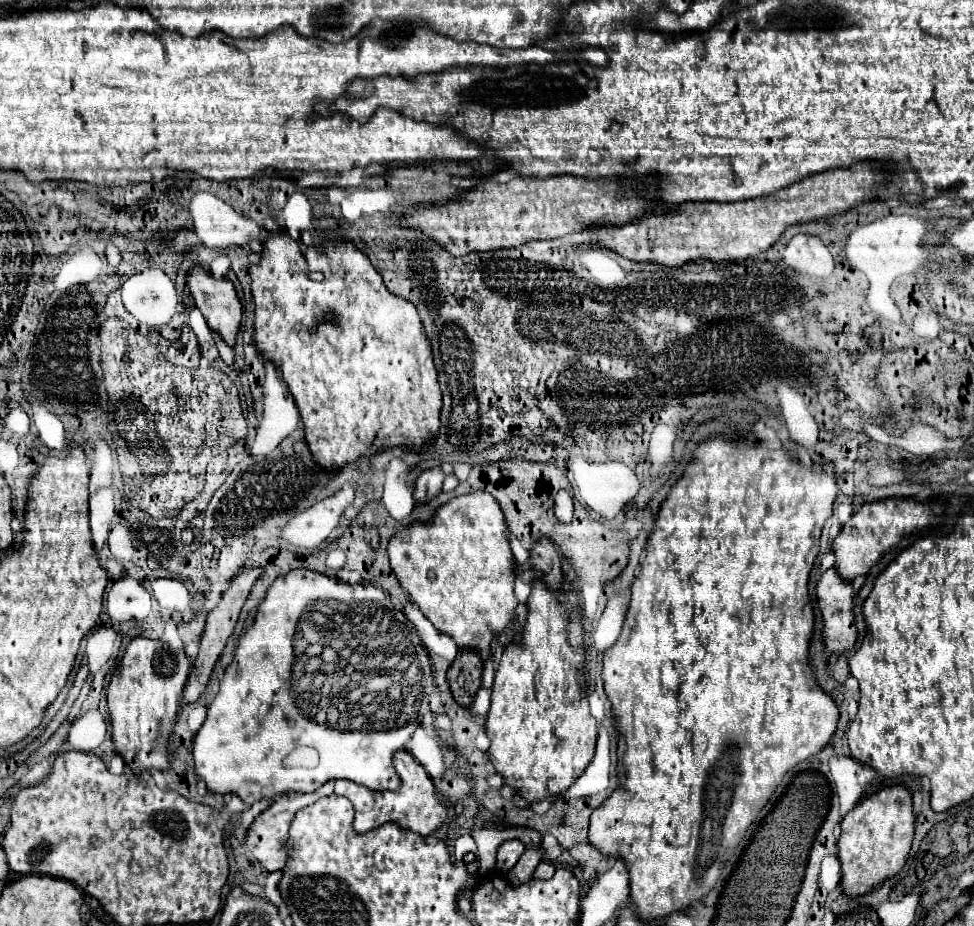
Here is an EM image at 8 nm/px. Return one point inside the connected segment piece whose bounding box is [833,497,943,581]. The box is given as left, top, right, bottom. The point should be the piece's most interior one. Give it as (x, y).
(877, 527)

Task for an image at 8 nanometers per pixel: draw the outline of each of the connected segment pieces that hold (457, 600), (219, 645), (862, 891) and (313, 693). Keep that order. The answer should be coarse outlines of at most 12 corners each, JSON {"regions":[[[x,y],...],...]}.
{"regions":[[[485,491],[401,529],[389,559],[435,629],[485,663],[519,605]],[[261,569],[241,571],[209,613],[181,705],[199,701]],[[893,785],[859,801],[837,841],[843,895],[907,861],[913,801]],[[277,577],[195,735],[245,805],[399,789],[429,711],[375,585]]]}

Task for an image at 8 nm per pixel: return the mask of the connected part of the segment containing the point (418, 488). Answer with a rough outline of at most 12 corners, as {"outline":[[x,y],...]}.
{"outline":[[441,467],[423,471],[415,483],[415,505],[427,505],[443,485]]}

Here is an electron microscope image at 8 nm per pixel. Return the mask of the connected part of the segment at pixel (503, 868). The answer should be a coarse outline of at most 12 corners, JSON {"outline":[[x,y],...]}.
{"outline":[[519,839],[505,841],[497,851],[497,871],[507,873],[523,855]]}

